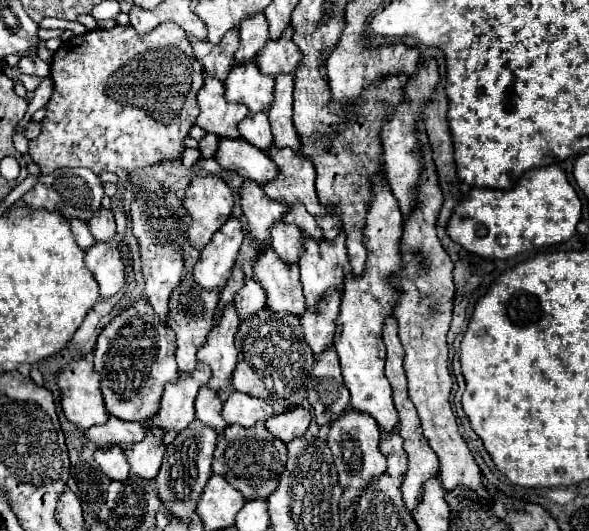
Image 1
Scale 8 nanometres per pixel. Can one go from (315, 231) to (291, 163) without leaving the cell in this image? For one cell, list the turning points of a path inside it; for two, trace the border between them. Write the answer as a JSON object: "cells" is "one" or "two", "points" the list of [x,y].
{"cells":"two","points":[[288,207],[294,207],[297,205],[304,206],[307,209],[307,212],[309,212],[309,214],[312,214],[315,217]]}

